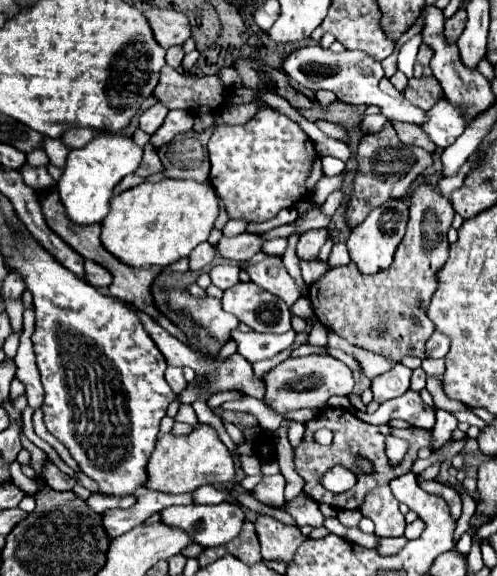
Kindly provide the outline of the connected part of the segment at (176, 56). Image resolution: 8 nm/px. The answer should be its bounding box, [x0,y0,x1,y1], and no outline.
[166,46,184,68]

